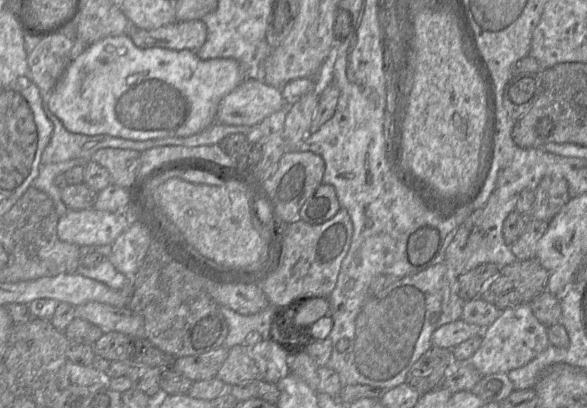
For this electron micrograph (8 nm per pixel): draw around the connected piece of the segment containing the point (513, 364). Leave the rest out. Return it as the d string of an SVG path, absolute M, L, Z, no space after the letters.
M529 304L508 308L487 328L483 329L480 348L466 362L482 376L508 373L521 368L542 353L549 345L547 328L534 316Z

